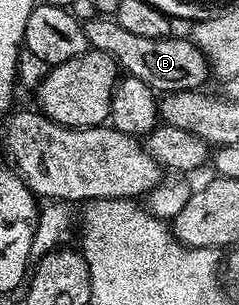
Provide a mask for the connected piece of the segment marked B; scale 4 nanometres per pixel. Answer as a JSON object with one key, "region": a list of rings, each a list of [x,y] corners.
{"region":[[[94,17],[83,23],[83,32],[88,44],[94,50],[108,55],[115,60],[120,68],[124,67],[127,75],[145,81],[156,93],[170,93],[173,91],[196,90],[206,79],[209,79],[207,59],[201,49],[190,38],[154,39],[153,37],[137,37],[129,33],[129,29],[121,29],[121,25],[111,17]]]}

